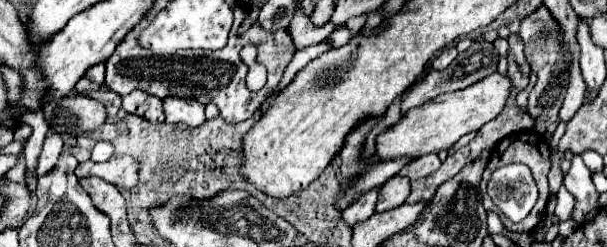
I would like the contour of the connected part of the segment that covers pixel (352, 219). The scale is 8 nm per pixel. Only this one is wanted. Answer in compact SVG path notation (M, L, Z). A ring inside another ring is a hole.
M375 187L375 189L371 189L371 191L363 193L355 203L351 203L351 205L343 211L343 219L345 219L345 223L355 225L355 223L365 221L367 217L371 217L373 211L375 211L377 193L379 193L379 189Z

